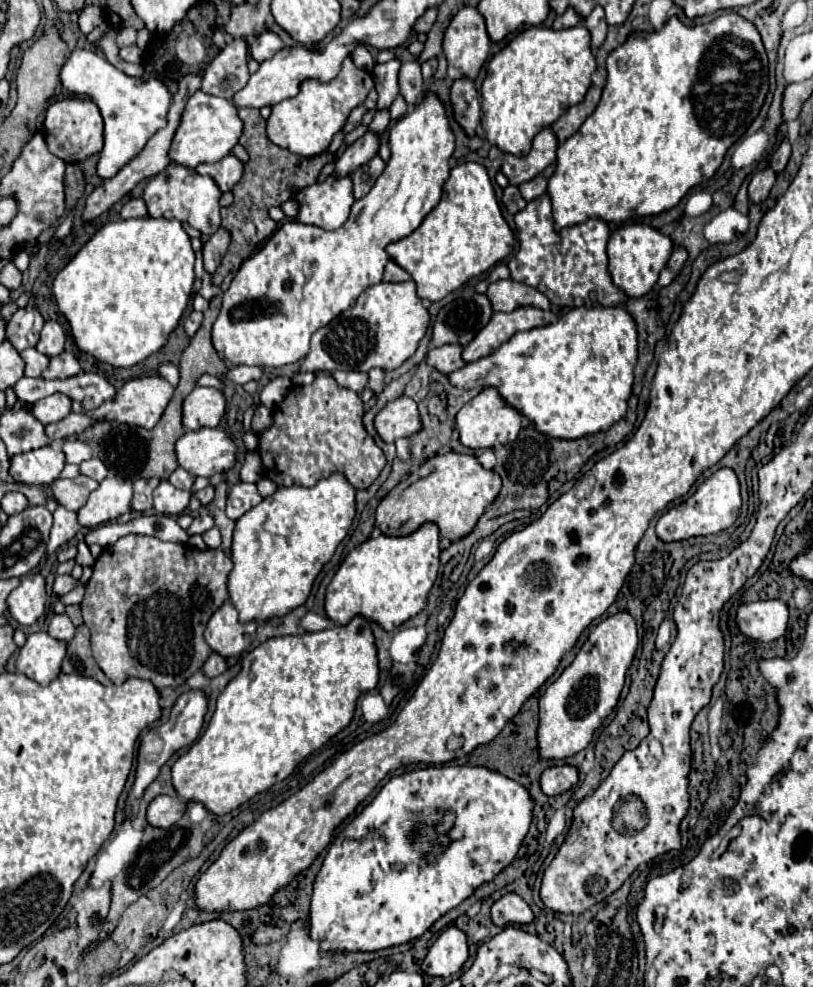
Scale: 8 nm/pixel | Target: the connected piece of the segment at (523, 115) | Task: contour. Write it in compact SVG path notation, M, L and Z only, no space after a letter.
M580 23L570 29L546 29L546 27L530 27L516 35L494 59L488 63L484 83L480 87L482 95L482 129L486 131L486 139L490 145L496 145L502 153L510 153L522 157L530 151L532 139L544 127L550 127L566 109L582 103L586 91L590 89L592 73L596 71L596 61L590 51L590 33Z

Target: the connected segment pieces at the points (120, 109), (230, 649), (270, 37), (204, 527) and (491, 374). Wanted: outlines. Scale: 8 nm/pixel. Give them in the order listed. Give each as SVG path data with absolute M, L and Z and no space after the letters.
M74 49L70 59L60 69L60 79L70 93L88 95L100 109L104 119L104 149L98 161L98 175L102 179L114 177L144 149L146 141L166 125L166 113L172 95L168 87L156 77L128 77L96 51Z
M226 601L208 621L204 639L210 645L210 649L222 657L238 657L244 653L244 649L250 647L250 643L256 637L256 621L240 623L238 611L232 607L230 601Z
M264 31L258 39L254 39L248 47L250 51L250 57L258 63L266 61L266 59L272 59L280 49L284 47L282 39L276 35L276 33L270 33L270 31Z
M204 513L204 515L198 515L198 517L194 519L194 523L190 525L188 533L190 533L190 535L196 535L196 533L202 535L204 531L208 531L208 529L212 529L212 527L214 527L214 519Z
M592 297L592 307L570 309L546 327L516 333L496 353L464 365L448 375L450 383L458 389L496 387L508 405L528 417L538 431L558 439L580 439L598 431L606 431L618 419L624 417L628 397L632 391L634 365L638 359L638 333L632 315L622 307L604 307Z

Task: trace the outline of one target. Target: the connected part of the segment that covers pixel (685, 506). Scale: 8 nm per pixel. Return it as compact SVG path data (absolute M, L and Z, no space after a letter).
M724 467L718 469L712 477L708 477L696 493L686 499L682 505L668 509L656 523L656 533L662 541L682 541L688 537L698 537L698 535L712 535L718 531L728 529L740 515L740 485L738 477L732 469Z

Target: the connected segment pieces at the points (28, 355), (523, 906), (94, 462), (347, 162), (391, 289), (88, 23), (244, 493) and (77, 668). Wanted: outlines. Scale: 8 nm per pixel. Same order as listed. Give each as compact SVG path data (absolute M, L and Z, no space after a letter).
M34 347L22 351L20 357L26 363L26 369L24 369L26 377L40 377L40 373L48 367L48 357L42 355L42 353L38 353Z
M508 893L502 899L498 899L492 909L492 921L498 927L506 927L506 925L526 925L532 923L534 913L528 907L528 903L516 895L516 893Z
M88 459L80 463L80 473L86 477L92 477L94 481L102 481L106 477L106 467L100 459Z
M366 131L360 139L348 145L346 151L340 155L340 159L336 161L334 175L344 177L344 175L354 173L360 165L368 163L378 153L378 147L380 147L380 133Z
M412 281L406 283L378 283L368 287L356 301L356 305L344 313L340 313L334 321L314 333L310 351L302 361L300 371L370 371L380 367L382 371L398 369L410 355L414 355L418 341L424 337L430 325L430 315L416 295L416 285Z
M90 5L90 7L84 7L80 13L78 13L78 27L84 35L88 35L94 27L98 27L102 21L104 21L104 13L98 5Z
M238 483L232 487L228 493L228 503L226 503L226 515L230 519L240 519L246 511L256 507L262 501L258 489L254 483Z
M80 625L76 629L74 639L68 643L68 657L66 663L70 667L70 673L80 673L84 677L92 677L102 685L110 685L110 679L102 673L102 669L96 665L90 649L90 633L86 625Z

